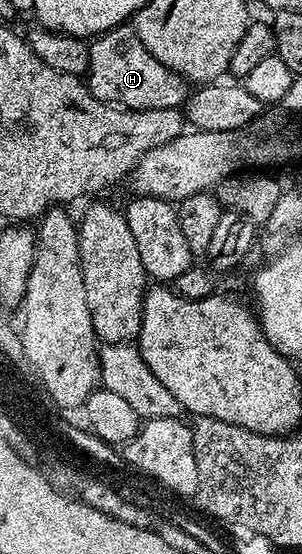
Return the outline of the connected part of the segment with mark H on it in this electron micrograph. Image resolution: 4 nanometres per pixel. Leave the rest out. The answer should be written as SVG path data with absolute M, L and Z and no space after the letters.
M131 26L111 28L89 43L90 66L86 73L89 90L104 104L115 104L132 112L180 108L190 95L189 81L162 66L138 38Z

